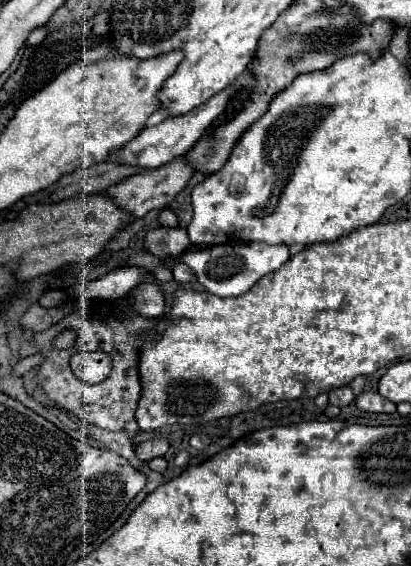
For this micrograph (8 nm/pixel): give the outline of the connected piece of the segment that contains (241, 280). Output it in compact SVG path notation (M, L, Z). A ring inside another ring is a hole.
M235 243L235 245L215 245L201 247L195 251L185 251L179 255L177 263L185 263L197 275L197 281L217 297L237 297L247 293L263 275L279 269L289 259L287 245L267 245L267 243Z

